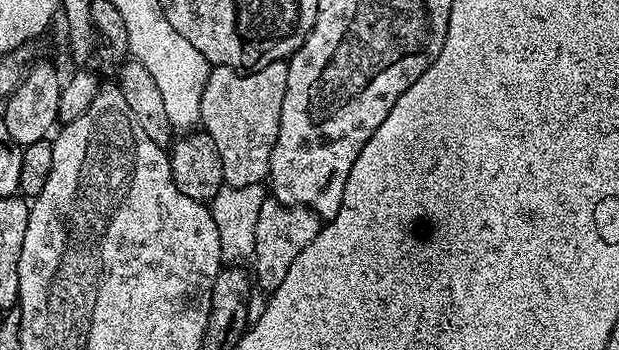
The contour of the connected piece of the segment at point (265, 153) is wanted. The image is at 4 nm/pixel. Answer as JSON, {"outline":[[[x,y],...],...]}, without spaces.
{"outline":[[[288,60],[276,61],[256,71],[238,71],[226,65],[215,65],[209,70],[207,87],[203,87],[200,124],[204,132],[215,139],[219,155],[223,155],[225,185],[231,188],[262,184],[269,176],[271,151],[279,135],[279,115],[283,111],[283,95],[287,91]]]}

